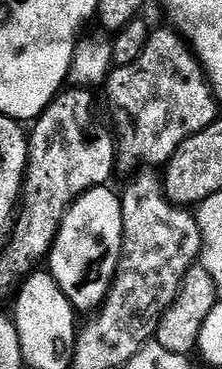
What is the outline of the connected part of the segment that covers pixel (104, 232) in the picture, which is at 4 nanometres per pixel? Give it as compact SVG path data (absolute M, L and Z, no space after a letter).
M109 185L96 186L93 190L82 194L70 206L66 212L66 218L62 221L62 227L58 230L58 237L50 248L48 255L48 272L58 281L58 287L64 292L64 296L74 305L75 311L97 311L106 294L110 291L110 285L114 283L114 274L118 271L118 261L122 259L122 200L117 193L110 191Z

